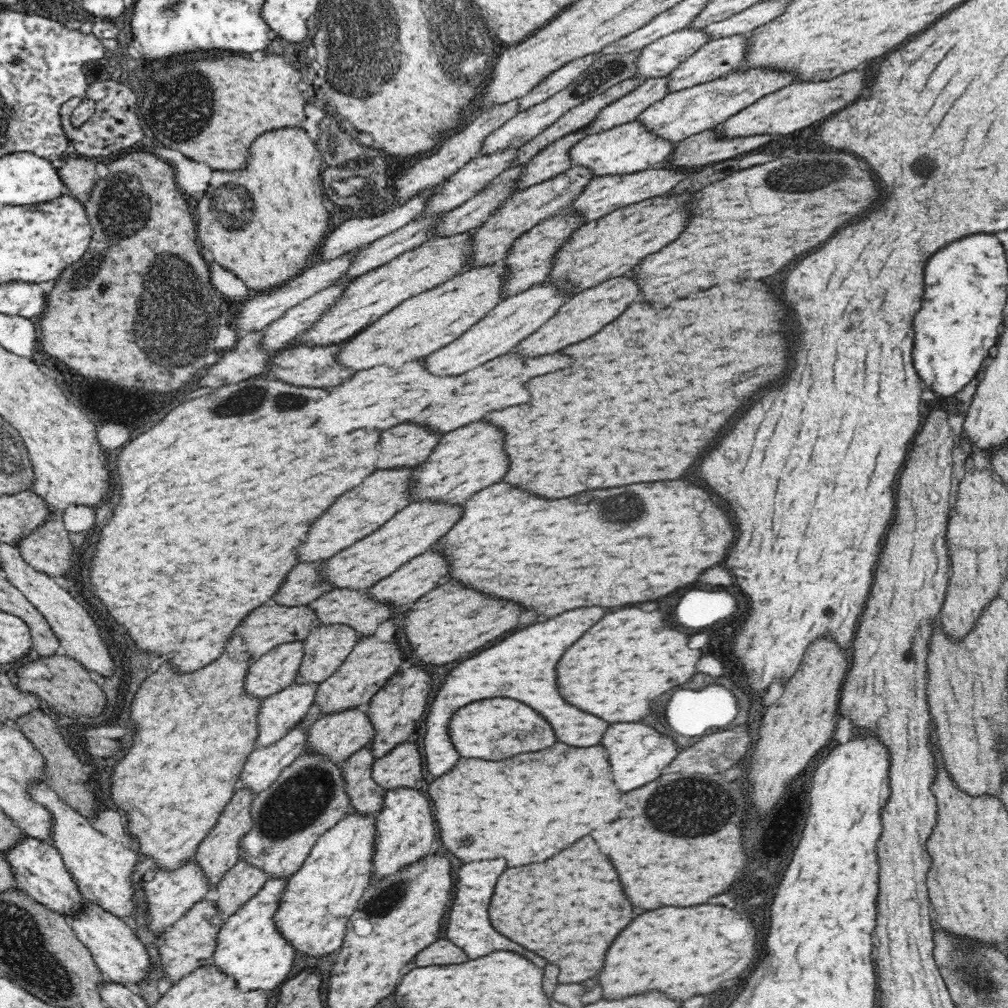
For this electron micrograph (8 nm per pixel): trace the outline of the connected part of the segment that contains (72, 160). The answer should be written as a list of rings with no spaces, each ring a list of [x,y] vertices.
[[[80,156],[63,158],[63,168],[58,169],[61,182],[72,197],[82,203],[88,201],[96,181],[100,179],[95,169],[96,160]]]

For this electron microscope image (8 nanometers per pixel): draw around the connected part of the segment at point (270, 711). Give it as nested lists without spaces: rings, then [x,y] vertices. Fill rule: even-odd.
[[[319,683],[295,684],[267,696],[259,708],[257,716],[258,746],[270,746],[284,738],[290,729],[303,722],[306,712],[315,703],[316,689]]]

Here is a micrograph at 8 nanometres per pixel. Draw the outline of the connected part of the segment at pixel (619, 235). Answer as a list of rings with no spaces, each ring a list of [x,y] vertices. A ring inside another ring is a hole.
[[[680,194],[676,198],[654,196],[584,223],[556,251],[551,260],[552,272],[548,273],[545,282],[576,294],[632,270],[644,256],[658,252],[680,236],[688,222],[688,214],[684,210],[684,202],[688,198],[690,194]]]

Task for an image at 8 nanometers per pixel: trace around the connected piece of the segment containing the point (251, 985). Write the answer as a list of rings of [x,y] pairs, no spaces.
[[[270,878],[246,904],[221,924],[216,937],[213,964],[220,972],[231,976],[242,992],[274,990],[282,984],[296,956],[295,948],[277,931],[273,916],[279,906],[280,895],[289,878]]]

